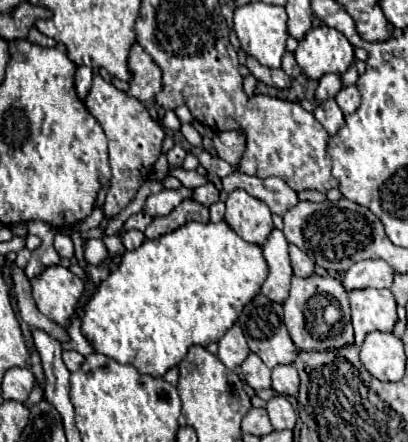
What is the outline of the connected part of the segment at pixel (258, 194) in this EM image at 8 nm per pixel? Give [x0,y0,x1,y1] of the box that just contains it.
[222,172,298,216]

